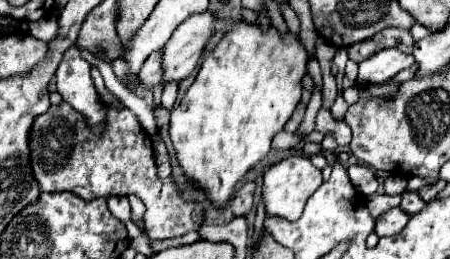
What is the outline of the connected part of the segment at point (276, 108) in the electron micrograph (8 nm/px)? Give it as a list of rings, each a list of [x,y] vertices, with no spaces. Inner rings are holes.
[[[233,21],[229,31],[213,49],[211,59],[201,63],[199,73],[185,93],[181,105],[173,109],[169,133],[177,151],[179,165],[183,167],[185,175],[197,181],[207,191],[211,201],[219,207],[227,205],[239,179],[269,153],[273,135],[279,133],[293,115],[295,107],[301,101],[301,79],[307,75],[309,59],[311,55],[303,47],[299,35],[293,35],[291,31],[279,33],[277,27],[263,31],[259,23]]]

